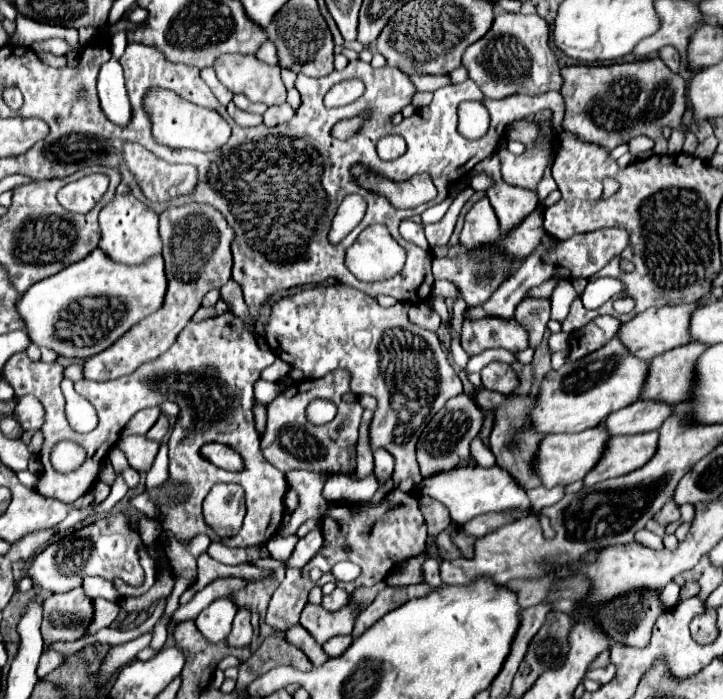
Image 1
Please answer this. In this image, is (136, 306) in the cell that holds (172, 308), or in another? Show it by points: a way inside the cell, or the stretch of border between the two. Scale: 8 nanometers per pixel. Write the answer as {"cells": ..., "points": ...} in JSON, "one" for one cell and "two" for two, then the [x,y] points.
{"cells":"two","points":[[116,340],[119,340],[120,336],[123,336],[128,330],[139,324],[140,320],[152,315],[162,307],[165,293],[167,293],[165,269]]}

